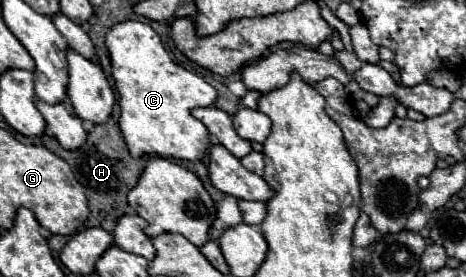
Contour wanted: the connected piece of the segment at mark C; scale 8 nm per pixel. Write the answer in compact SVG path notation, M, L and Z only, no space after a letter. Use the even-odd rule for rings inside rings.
M119 22L111 26L105 36L105 44L111 58L111 74L115 80L115 88L119 92L119 128L125 136L125 144L129 144L129 152L133 156L163 156L163 158L181 158L181 160L203 160L209 148L209 132L207 128L191 116L191 110L197 106L211 106L217 98L217 92L211 84L207 84L201 76L191 74L189 70L175 64L167 50L161 44L157 32L145 22Z

